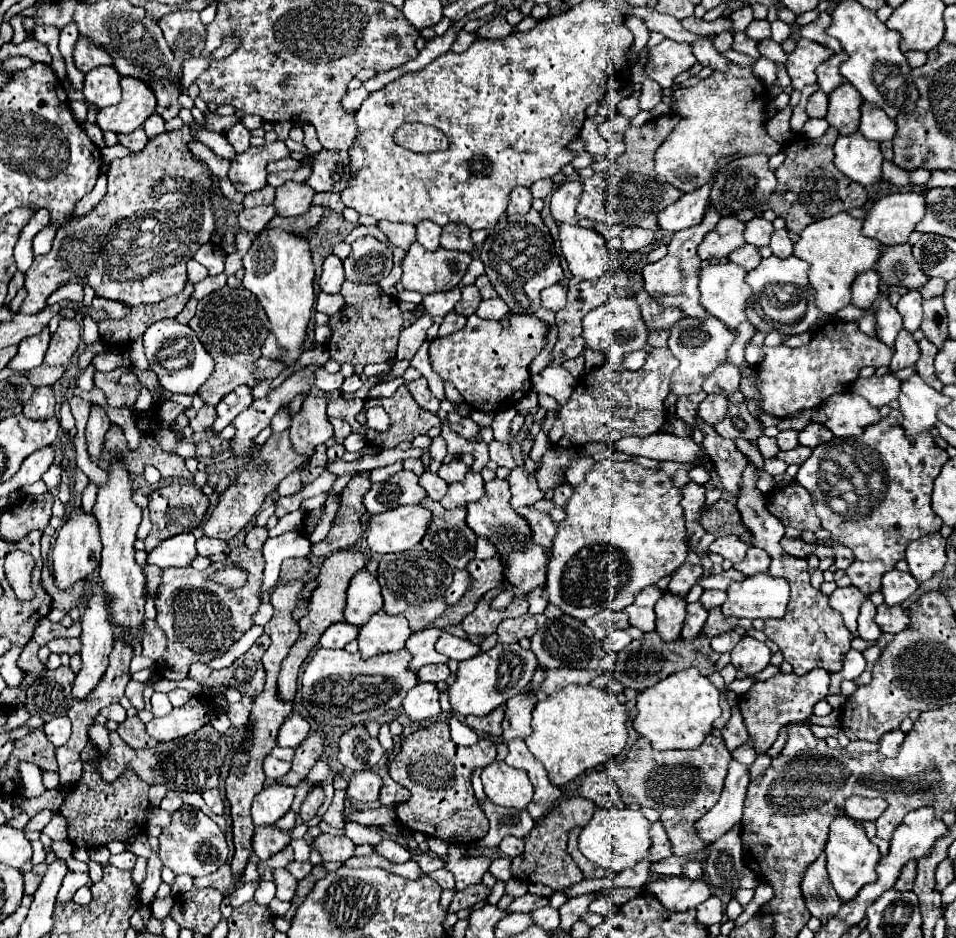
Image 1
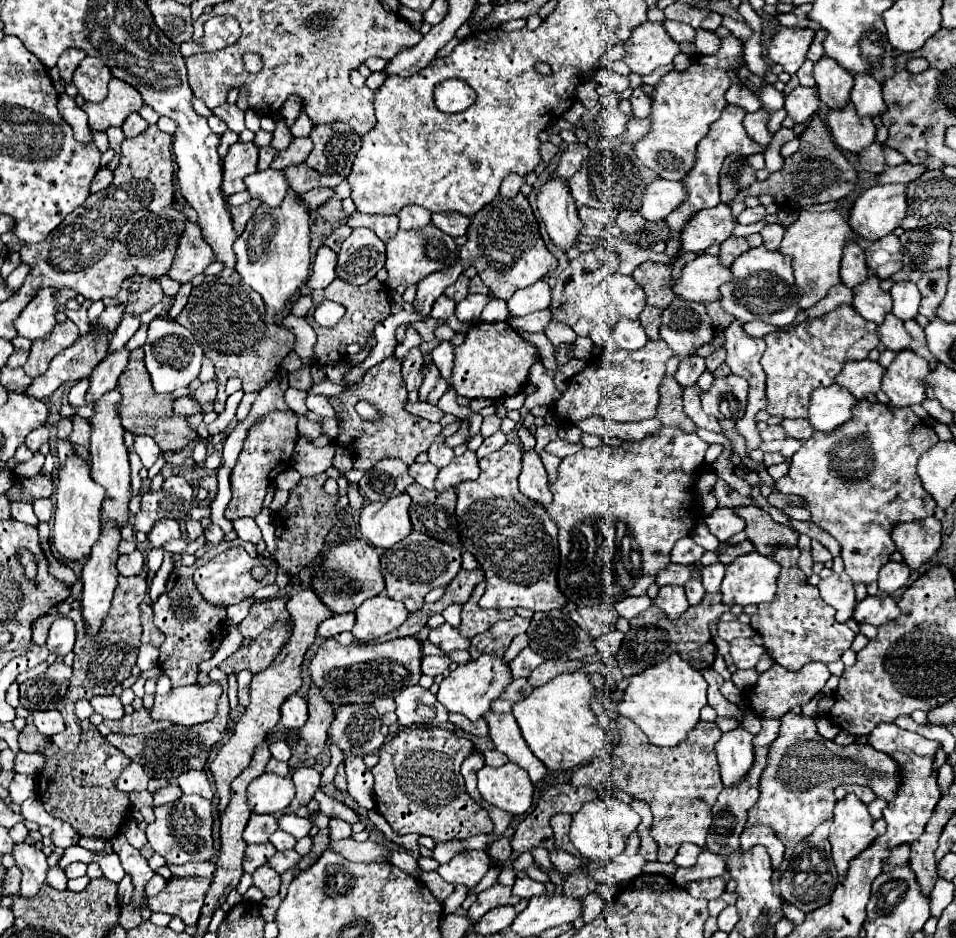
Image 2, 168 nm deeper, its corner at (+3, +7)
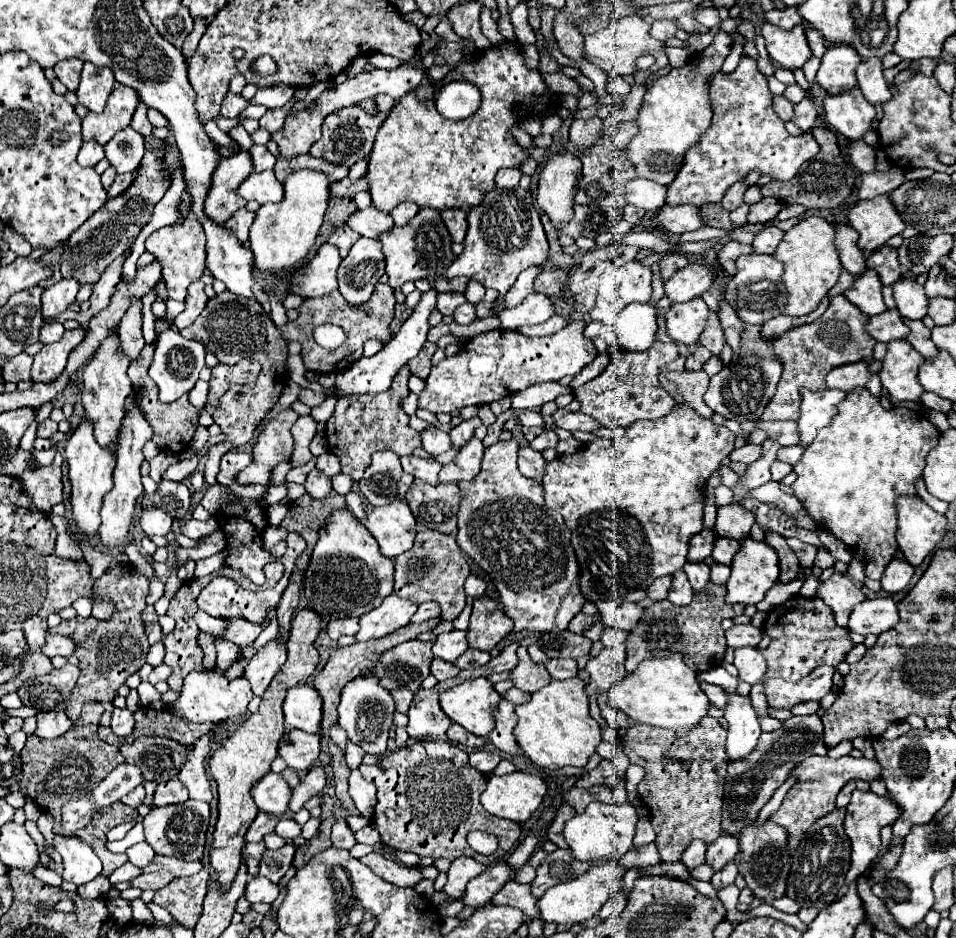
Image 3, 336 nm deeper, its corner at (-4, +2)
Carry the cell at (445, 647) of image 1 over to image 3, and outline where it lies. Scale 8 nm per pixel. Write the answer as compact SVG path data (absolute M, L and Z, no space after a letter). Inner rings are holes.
M457 629L437 635L437 641L433 645L435 657L439 657L443 661L449 661L449 663L455 663L469 647L465 637L467 637L467 633L465 631L457 631Z

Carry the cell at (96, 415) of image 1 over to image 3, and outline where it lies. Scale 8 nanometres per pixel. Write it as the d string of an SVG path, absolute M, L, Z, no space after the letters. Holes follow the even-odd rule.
M141 299L133 301L117 327L119 337L121 337L121 349L123 349L123 353L129 355L131 361L137 359L141 349L145 347L145 339L143 339L143 331L141 331L141 323L143 323L141 307L143 307Z

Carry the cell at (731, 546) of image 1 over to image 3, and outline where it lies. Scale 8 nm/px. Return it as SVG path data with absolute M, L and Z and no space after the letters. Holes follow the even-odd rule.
M729 503L719 507L717 511L715 533L719 537L729 537L739 541L749 535L753 523L755 523L755 515L749 509L745 509L741 503Z

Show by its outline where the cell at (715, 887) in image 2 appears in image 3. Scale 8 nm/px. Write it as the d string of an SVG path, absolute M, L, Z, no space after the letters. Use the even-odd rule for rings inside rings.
M729 861L719 873L713 875L711 885L713 885L715 889L719 889L719 887L723 887L723 885L731 885L731 883L735 881L735 877L737 877L737 863L735 863L735 861Z

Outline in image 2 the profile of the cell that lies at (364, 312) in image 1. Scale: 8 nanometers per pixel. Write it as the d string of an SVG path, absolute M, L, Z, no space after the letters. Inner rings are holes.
M336 278L328 288L324 288L324 290L314 290L314 292L312 292L312 300L314 300L314 306L310 308L306 320L308 320L308 324L310 324L310 326L316 330L316 334L318 334L318 342L316 342L316 346L314 346L314 354L316 354L316 358L318 358L320 364L328 364L330 360L332 360L332 362L338 362L338 360L344 356L348 344L366 346L368 338L370 338L372 332L374 332L374 326L376 326L378 322L382 322L384 318L390 316L388 288L386 288L382 282L378 282L376 278L368 280L368 282L362 284L362 286L352 286L352 284L348 284L348 282L340 280L340 278ZM322 300L334 300L334 302L340 302L340 304L346 306L346 314L344 314L344 318L338 322L336 328L322 328L320 324L314 322L314 310L320 306Z

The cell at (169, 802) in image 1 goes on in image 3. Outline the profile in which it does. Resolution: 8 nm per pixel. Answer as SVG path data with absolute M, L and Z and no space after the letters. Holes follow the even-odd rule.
M177 777L157 785L157 791L155 791L155 797L153 797L155 807L175 805L175 803L183 803L183 801L187 801L187 787L183 787Z

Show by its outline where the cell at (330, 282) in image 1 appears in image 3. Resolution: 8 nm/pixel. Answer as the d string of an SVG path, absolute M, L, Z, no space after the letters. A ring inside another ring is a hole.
M323 243L315 257L305 263L305 269L299 271L301 279L297 279L297 285L287 281L287 291L297 293L303 299L309 297L323 297L337 289L337 269L339 269L341 257L335 245Z

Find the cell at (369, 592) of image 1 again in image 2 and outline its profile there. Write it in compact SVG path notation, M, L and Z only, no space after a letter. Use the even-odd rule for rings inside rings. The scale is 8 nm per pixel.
M342 540L336 548L328 550L322 566L312 572L312 586L320 600L336 614L356 612L358 606L384 592L384 578L380 574L380 558L372 544L364 540Z

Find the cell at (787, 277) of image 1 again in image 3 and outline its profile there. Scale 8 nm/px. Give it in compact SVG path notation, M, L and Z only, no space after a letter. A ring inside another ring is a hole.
M751 253L737 259L737 273L727 285L725 299L737 311L743 323L749 323L749 325L765 323L781 315L781 309L787 305L787 291L781 283L781 273L783 273L783 265L775 261L771 255Z

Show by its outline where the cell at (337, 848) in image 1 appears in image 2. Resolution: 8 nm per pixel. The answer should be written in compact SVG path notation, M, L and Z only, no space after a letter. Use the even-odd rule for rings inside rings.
M344 838L338 842L330 842L330 850L342 854L350 862L380 862L388 858L384 846L376 842L356 842L354 838Z

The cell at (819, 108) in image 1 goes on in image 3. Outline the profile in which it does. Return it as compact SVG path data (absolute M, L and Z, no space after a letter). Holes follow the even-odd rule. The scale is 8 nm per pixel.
M807 97L807 99L803 99L801 103L795 105L793 123L795 123L803 133L813 127L815 119L817 119L817 109L815 109L815 103L813 103L811 97Z

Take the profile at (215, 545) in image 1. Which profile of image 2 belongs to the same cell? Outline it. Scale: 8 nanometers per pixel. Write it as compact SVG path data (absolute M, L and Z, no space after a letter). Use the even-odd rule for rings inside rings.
M188 518L188 520L186 520L184 528L186 528L186 532L188 532L188 538L190 538L190 540L196 540L196 538L200 538L200 536L204 534L202 524L200 524L198 520L192 520L192 518Z

